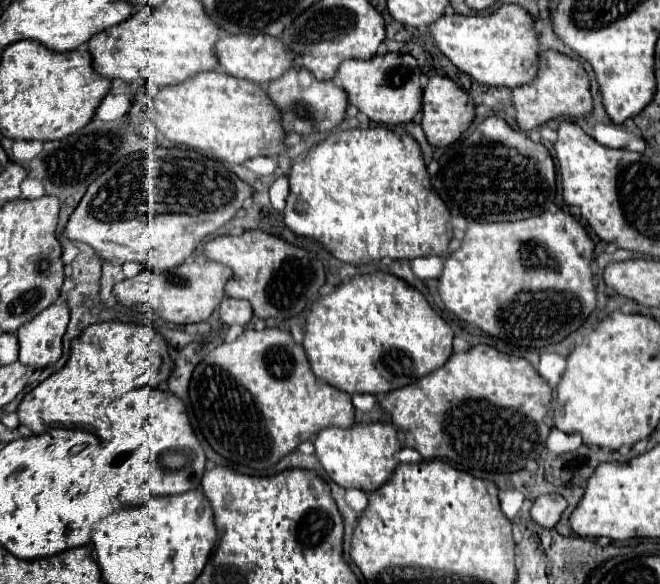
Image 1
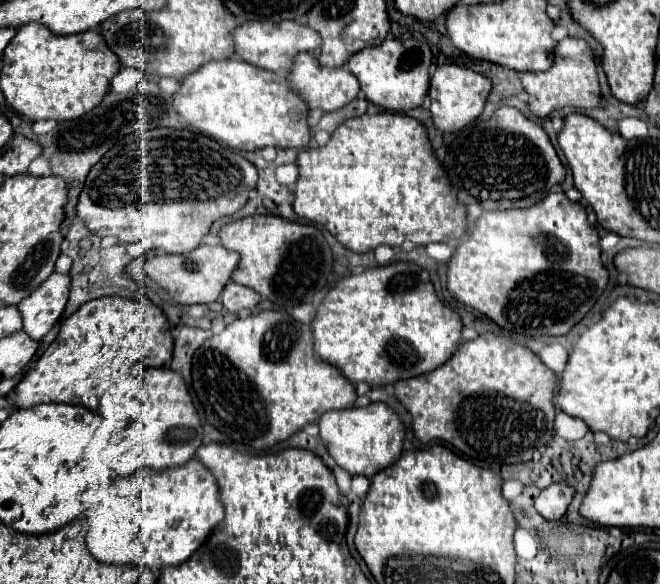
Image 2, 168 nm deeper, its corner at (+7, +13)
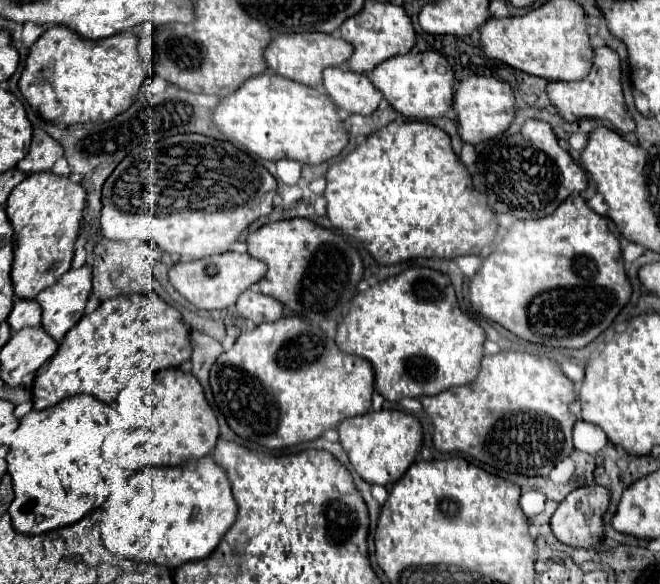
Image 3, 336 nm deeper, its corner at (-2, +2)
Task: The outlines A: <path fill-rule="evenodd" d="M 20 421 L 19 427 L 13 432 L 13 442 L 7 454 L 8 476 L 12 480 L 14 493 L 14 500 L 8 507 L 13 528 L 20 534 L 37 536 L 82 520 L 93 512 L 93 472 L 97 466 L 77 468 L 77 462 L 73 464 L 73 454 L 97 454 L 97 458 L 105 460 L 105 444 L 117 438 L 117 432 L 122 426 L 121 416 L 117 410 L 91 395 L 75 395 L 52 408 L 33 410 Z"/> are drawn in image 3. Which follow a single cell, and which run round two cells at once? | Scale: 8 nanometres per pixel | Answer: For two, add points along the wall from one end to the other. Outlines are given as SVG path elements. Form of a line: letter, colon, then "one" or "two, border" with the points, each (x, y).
A: one

